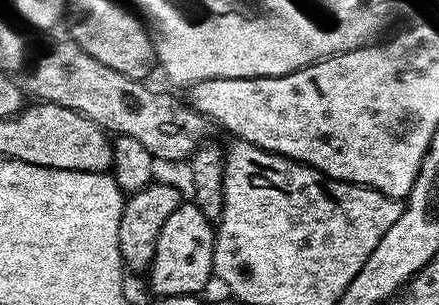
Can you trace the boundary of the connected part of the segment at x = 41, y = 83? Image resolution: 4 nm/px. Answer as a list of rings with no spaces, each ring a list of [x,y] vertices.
[[[73,39],[54,40],[50,44],[50,52],[38,52],[30,60],[30,88],[38,95],[42,102],[59,104],[70,108],[73,112],[80,112],[92,122],[96,122],[105,128],[107,133],[136,138],[136,142],[144,142],[148,150],[153,154],[155,161],[182,160],[194,155],[198,145],[207,139],[206,127],[208,121],[205,116],[195,112],[193,108],[182,104],[174,96],[166,92],[153,92],[149,83],[132,78],[124,78],[124,74],[116,74],[104,62],[96,62],[92,54],[85,52]]]

